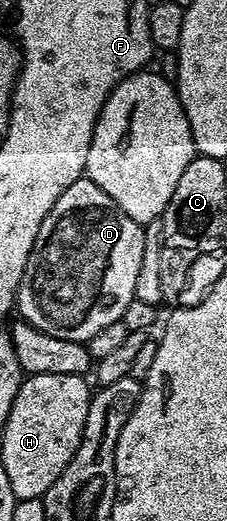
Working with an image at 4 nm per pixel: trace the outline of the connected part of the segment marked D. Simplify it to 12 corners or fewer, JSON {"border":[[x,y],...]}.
{"border":[[85,175],[53,203],[18,316],[89,342],[135,300],[144,226]]}

